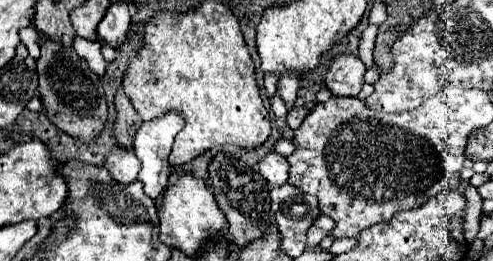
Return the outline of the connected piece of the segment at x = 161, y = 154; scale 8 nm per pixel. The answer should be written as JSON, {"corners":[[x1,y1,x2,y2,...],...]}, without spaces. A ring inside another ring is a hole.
{"corners":[[163,113,155,121,143,121,135,139,133,149,141,161,139,181,145,185,145,193,151,199,159,199,169,179,169,153,175,135,183,129,185,121,179,113]]}

